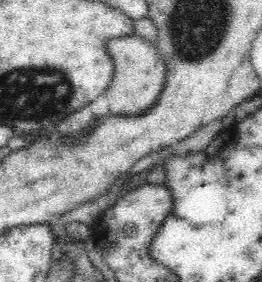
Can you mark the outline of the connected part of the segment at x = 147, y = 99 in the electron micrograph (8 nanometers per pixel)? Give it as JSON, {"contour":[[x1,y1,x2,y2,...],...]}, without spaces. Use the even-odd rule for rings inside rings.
{"contour":[[136,34,111,38,106,44,107,54,112,57,114,63,114,74,103,93,109,99,109,112,122,116,144,114,156,102,166,82,164,61,157,51,156,44]]}

